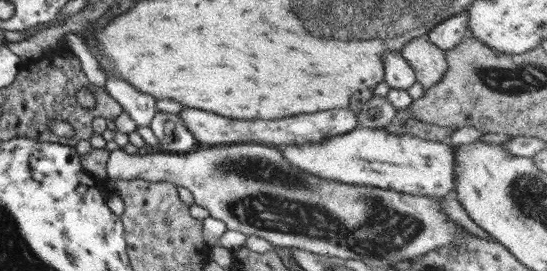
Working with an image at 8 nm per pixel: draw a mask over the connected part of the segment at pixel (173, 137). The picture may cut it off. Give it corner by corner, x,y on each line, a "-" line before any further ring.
156,109
149,127
158,138
162,150
167,153
187,153
196,143
198,144
178,114
162,113

